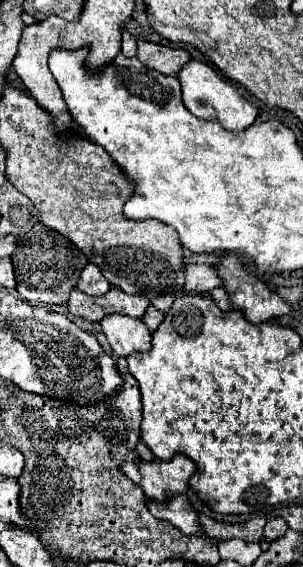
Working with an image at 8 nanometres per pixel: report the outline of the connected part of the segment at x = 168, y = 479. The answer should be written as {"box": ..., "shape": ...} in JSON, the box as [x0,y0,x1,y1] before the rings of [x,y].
{"box":[119,453,195,501],"shape":[[[177,453],[169,461],[123,461],[119,471],[123,471],[135,485],[139,485],[147,497],[165,501],[175,493],[185,493],[187,481],[195,473],[195,463]]]}

